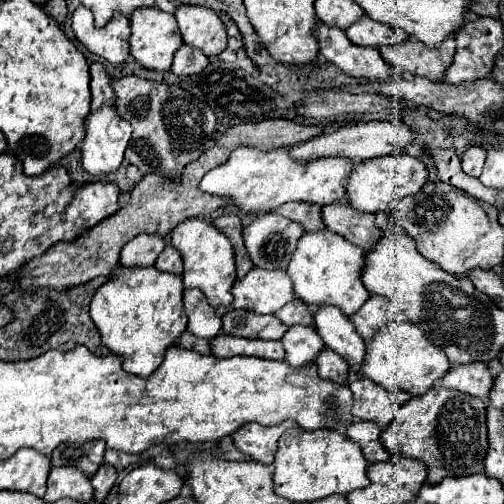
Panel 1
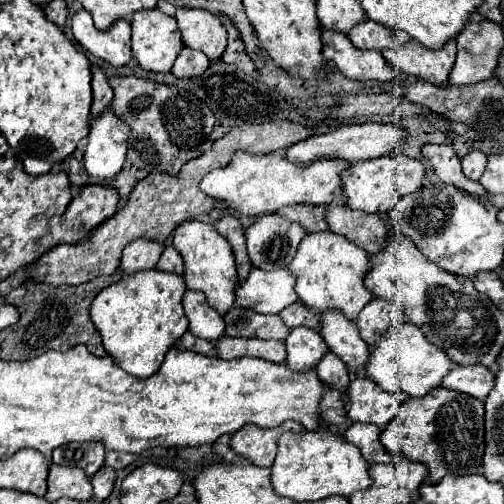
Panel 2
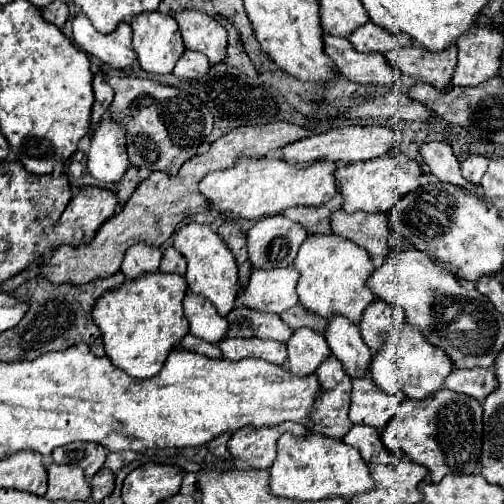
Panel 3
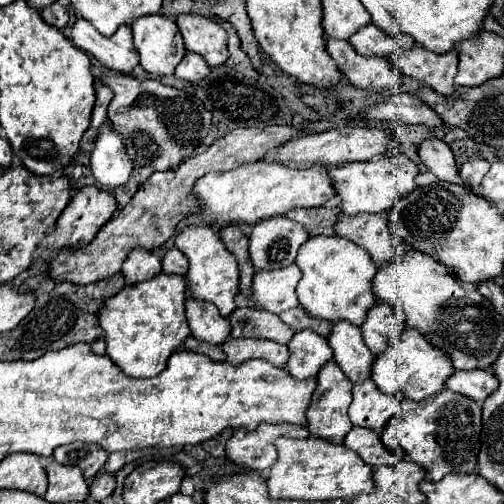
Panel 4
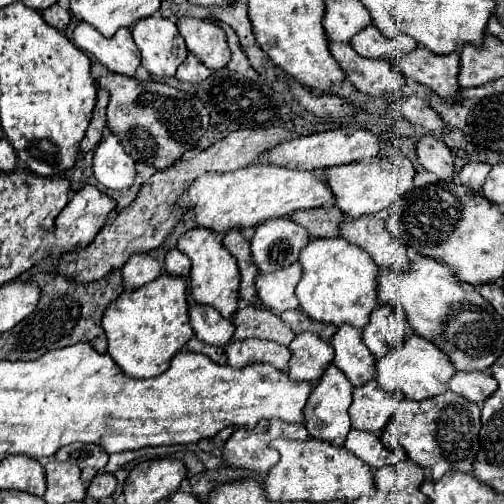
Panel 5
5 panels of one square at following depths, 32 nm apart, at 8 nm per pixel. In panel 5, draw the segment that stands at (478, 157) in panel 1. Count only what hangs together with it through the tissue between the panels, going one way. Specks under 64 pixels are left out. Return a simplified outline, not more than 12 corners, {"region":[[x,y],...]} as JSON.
{"region":[[470,162],[458,174],[460,184],[480,192],[490,164]]}

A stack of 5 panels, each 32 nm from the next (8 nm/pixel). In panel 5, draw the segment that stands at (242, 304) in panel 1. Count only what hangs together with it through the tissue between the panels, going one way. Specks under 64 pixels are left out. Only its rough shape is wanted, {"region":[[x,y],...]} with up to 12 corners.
{"region":[[298,262],[268,276],[256,290],[274,314],[298,308],[294,288],[302,278]]}

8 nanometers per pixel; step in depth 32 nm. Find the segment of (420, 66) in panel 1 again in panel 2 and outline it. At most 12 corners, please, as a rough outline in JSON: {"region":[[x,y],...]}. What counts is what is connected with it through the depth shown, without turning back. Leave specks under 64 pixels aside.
{"region":[[418,42],[382,56],[404,74],[444,86],[456,42],[436,52]]}

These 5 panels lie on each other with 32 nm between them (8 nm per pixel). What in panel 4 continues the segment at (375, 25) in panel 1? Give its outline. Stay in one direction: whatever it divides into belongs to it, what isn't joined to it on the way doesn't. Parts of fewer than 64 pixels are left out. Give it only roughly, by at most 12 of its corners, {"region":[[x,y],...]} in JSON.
{"region":[[374,24],[348,42],[362,56],[390,56],[416,44],[410,36],[384,36]]}

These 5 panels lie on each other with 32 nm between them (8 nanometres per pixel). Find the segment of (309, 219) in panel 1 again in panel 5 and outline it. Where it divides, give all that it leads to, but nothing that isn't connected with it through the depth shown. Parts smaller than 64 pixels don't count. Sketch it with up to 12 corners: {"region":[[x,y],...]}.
{"region":[[338,208],[290,214],[312,238],[338,238],[344,214]]}

